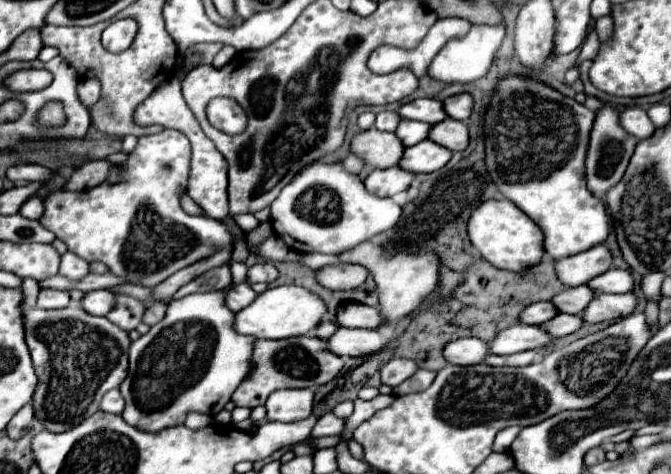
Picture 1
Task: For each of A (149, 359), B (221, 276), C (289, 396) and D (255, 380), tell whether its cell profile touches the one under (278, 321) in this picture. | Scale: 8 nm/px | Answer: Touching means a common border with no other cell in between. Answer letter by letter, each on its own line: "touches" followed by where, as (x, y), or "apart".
A: touches (238, 331)
B: apart
C: apart
D: touches (284, 338)

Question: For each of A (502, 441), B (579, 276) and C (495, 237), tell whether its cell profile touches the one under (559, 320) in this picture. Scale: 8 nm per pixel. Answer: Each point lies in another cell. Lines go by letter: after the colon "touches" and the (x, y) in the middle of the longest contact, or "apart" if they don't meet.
A: apart
B: apart
C: apart

